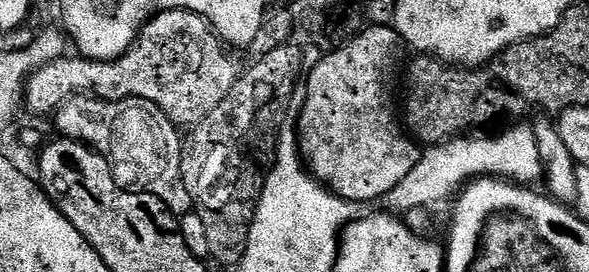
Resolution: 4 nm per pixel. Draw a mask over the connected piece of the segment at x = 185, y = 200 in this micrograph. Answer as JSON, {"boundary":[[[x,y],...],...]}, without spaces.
{"boundary":[[[135,97],[123,101],[71,99],[58,110],[56,120],[65,140],[90,146],[109,163],[122,188],[159,197],[175,215],[191,212],[188,187],[182,178],[184,137],[156,103]]]}

